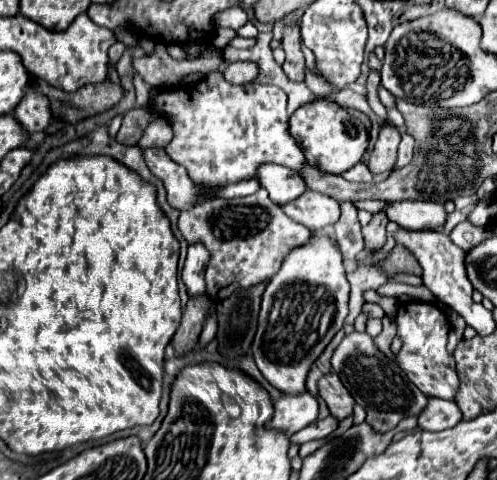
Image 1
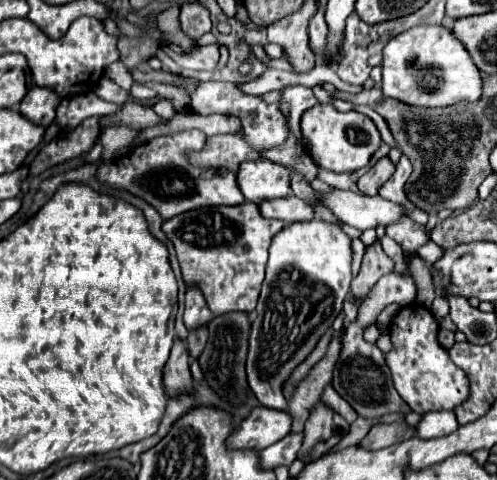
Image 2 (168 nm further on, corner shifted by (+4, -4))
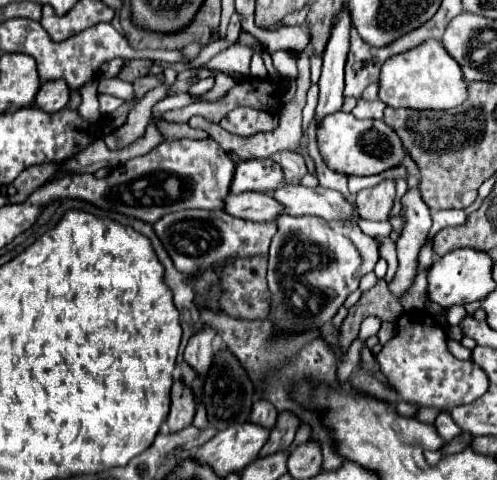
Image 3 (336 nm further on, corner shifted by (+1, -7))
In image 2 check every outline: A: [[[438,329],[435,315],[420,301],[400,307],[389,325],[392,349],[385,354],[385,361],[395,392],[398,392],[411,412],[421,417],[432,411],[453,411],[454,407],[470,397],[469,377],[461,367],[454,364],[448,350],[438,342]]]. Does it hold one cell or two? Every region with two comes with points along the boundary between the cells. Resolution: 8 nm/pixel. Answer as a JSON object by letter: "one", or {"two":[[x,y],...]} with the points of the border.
{"A":"one"}

